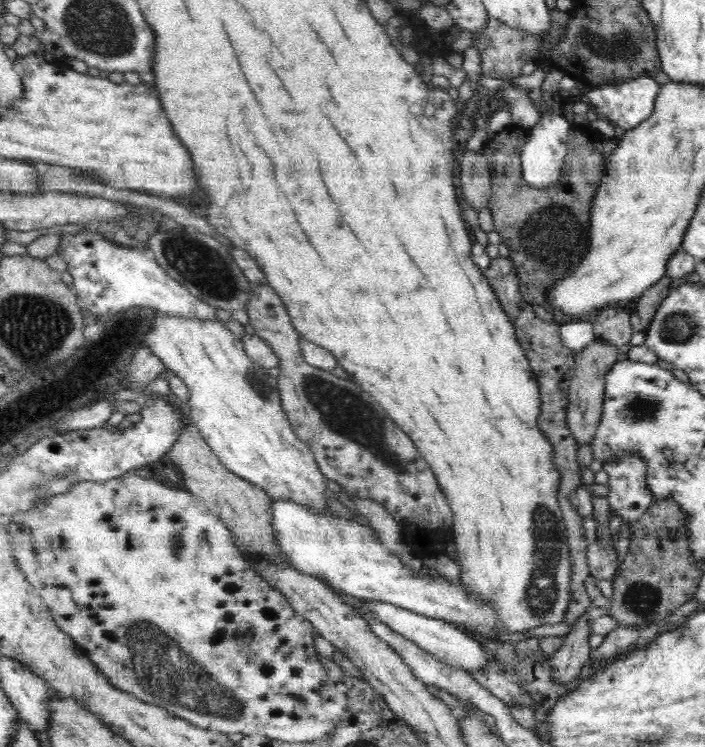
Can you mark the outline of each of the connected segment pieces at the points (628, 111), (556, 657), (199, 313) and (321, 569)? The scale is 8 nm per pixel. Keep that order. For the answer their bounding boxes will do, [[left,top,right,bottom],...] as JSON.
[[586,75,660,131],[548,615,591,684],[55,231,217,320],[271,499,498,638]]

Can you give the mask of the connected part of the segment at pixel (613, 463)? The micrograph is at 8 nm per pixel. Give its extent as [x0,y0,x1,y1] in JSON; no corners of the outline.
[601,454,654,526]

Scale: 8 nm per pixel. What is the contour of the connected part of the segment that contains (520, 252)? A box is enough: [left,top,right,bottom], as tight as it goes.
[481,124,619,325]

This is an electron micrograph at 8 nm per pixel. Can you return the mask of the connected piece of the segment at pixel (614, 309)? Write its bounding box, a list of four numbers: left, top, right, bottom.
[594,305,633,347]

